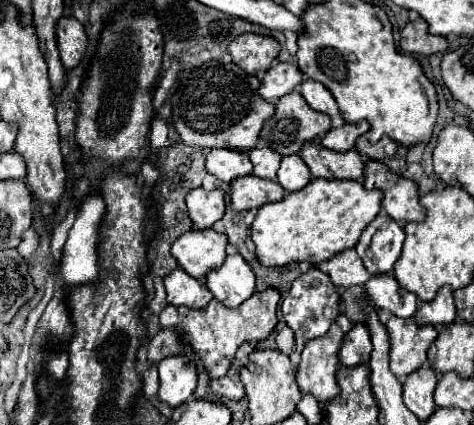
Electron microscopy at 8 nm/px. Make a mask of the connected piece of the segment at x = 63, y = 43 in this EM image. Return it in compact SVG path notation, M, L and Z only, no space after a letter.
M62 16L56 28L56 36L64 68L66 70L76 68L88 48L88 34L84 26L74 16Z

